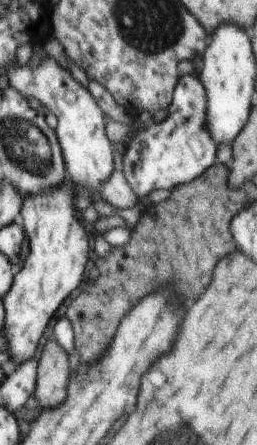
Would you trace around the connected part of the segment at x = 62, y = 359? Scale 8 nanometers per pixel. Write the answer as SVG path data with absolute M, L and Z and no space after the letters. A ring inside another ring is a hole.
M49 338L39 358L38 389L36 397L40 403L58 405L68 395L70 377L70 355L62 349L55 338Z

